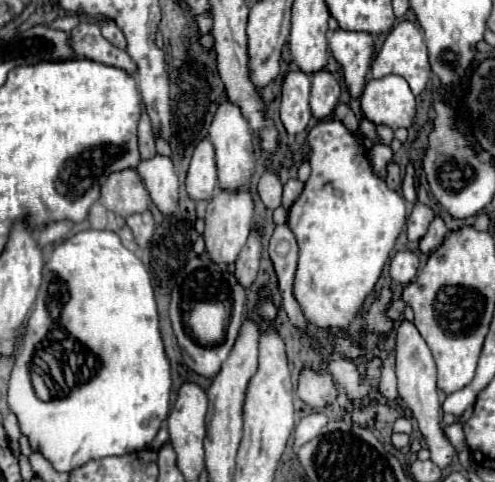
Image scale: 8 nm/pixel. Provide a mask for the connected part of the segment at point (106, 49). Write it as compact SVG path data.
M81 22L71 30L69 36L71 36L71 48L77 56L85 56L89 60L117 66L127 72L135 72L135 64L129 58L129 54L121 48L115 48L109 40L105 40L97 24Z

